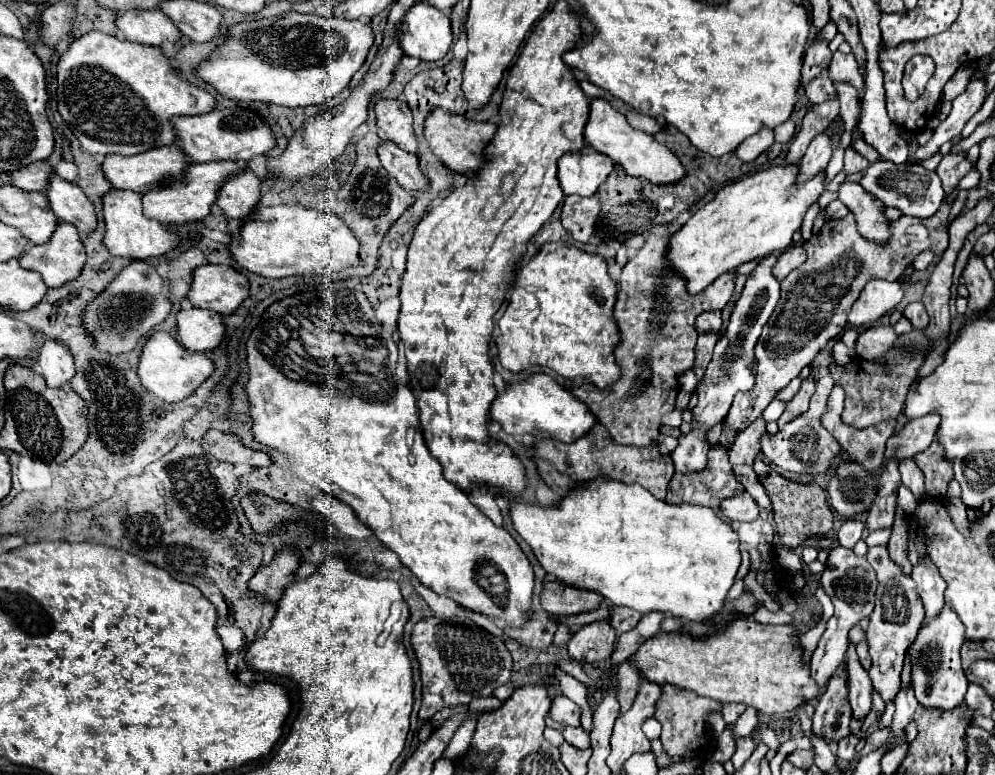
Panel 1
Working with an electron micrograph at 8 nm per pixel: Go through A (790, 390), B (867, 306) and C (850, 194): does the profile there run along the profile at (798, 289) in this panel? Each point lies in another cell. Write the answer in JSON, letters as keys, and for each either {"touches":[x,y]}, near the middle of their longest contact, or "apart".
{"A":{"touches":[785,385]},"B":{"touches":[860,292]},"C":{"touches":[866,237]}}

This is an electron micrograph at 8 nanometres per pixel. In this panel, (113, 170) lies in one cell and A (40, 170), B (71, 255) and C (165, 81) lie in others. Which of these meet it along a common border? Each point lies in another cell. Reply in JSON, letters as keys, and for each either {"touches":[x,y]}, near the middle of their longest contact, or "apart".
{"A":"apart","B":"apart","C":{"touches":[137,153]}}

